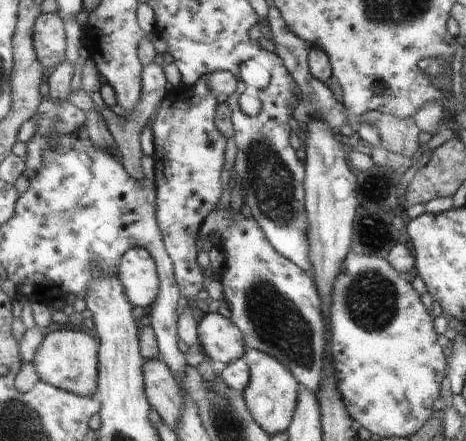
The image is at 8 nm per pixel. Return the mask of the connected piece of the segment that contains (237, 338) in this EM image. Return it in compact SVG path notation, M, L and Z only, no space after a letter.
M226 309L209 313L201 320L199 339L208 357L227 365L244 357L248 349L242 331L232 322Z

